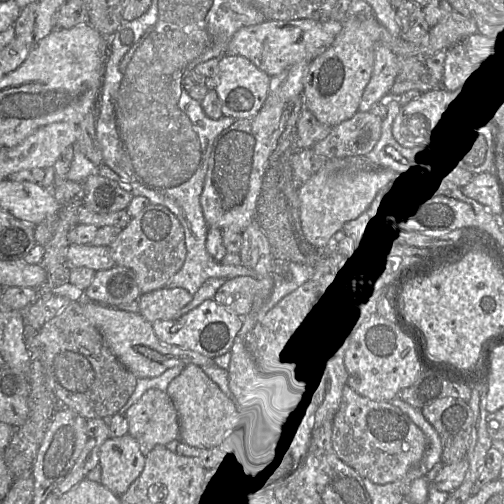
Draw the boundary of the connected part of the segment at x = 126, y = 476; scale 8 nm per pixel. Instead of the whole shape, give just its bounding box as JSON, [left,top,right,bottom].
[99,434,146,495]

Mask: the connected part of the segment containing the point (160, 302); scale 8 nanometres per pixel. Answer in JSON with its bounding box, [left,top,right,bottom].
[139,288,193,323]

